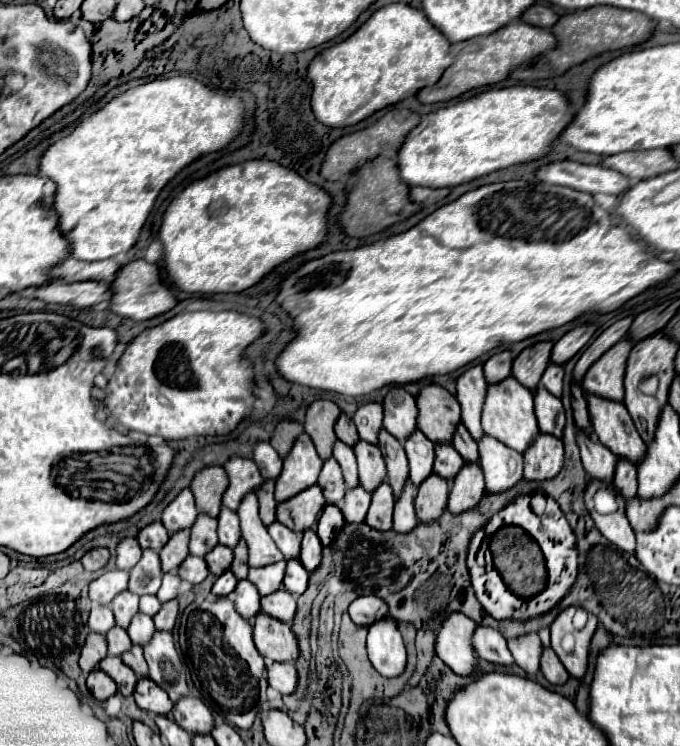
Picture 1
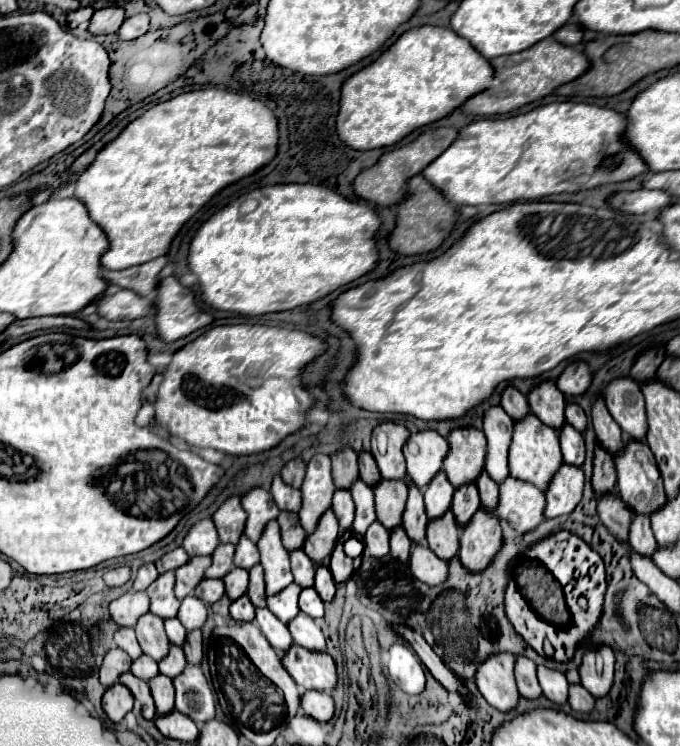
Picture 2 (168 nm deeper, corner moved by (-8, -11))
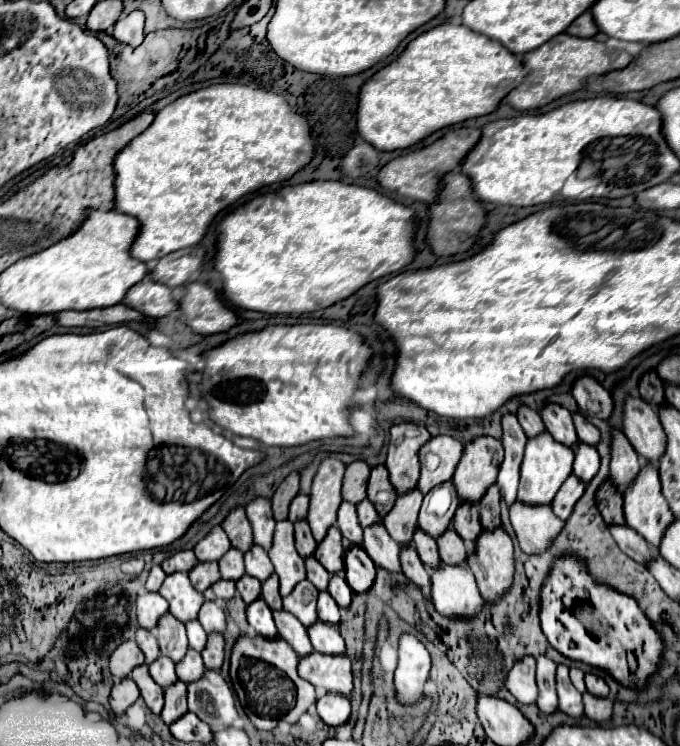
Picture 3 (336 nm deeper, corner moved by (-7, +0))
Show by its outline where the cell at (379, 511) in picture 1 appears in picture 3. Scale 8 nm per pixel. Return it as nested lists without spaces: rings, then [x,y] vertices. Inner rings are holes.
[[[402,544],[400,546],[400,564],[402,564],[402,572],[414,582],[420,584],[424,596],[428,596],[428,572],[422,564],[422,560],[416,554],[416,548],[412,544]]]

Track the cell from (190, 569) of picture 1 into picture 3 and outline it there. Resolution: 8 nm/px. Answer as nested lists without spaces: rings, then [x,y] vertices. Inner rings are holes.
[[[220,578],[218,582],[214,582],[212,586],[208,586],[204,590],[206,600],[224,600],[224,598],[232,598],[234,594],[236,594],[234,582],[232,580],[224,580],[224,578]]]

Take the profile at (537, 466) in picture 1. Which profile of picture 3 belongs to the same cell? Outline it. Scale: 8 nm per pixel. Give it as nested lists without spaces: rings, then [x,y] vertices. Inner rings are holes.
[[[570,474],[570,476],[564,480],[564,484],[560,486],[560,490],[556,492],[554,500],[552,500],[552,510],[554,510],[554,514],[556,514],[558,518],[566,520],[566,518],[572,514],[572,508],[574,508],[574,504],[578,502],[578,498],[584,494],[584,488],[586,488],[584,482],[582,482],[578,476]]]

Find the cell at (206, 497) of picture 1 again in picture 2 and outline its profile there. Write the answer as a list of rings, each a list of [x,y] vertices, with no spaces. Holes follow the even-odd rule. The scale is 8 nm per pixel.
[[[231,497],[219,507],[219,511],[213,515],[213,523],[219,531],[221,543],[237,545],[237,539],[245,531],[245,511],[239,503],[239,497]]]

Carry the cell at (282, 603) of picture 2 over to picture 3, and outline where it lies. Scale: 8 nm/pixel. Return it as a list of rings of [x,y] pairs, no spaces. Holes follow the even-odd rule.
[[[308,580],[298,582],[288,596],[282,598],[282,606],[286,612],[294,614],[304,626],[314,624],[318,614],[316,614],[316,588]]]

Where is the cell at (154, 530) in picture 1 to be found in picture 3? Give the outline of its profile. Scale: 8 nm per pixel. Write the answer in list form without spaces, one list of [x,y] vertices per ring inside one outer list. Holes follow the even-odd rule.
[[[180,550],[180,552],[176,552],[174,556],[170,556],[170,558],[166,558],[162,562],[162,570],[166,574],[172,574],[172,572],[188,572],[196,562],[198,560],[196,560],[196,556],[194,556],[192,550]]]

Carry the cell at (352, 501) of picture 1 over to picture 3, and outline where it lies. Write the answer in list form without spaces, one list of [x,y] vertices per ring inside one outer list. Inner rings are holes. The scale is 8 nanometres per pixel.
[[[376,522],[368,528],[364,528],[364,542],[362,542],[366,554],[374,560],[376,566],[388,568],[388,570],[398,570],[400,572],[400,546],[388,536],[388,530],[384,528],[382,522]]]

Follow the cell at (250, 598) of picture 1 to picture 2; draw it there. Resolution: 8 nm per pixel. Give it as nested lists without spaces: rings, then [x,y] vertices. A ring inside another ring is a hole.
[[[257,609],[255,623],[267,637],[267,641],[279,651],[285,653],[293,645],[293,637],[289,635],[289,629],[285,623],[281,623],[269,609]]]

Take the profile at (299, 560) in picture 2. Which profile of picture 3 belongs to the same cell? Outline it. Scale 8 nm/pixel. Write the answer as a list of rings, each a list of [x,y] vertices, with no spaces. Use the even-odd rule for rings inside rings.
[[[306,556],[304,558],[306,564],[306,578],[318,588],[318,590],[326,590],[328,586],[328,572],[324,572],[324,566],[314,558],[314,556]]]

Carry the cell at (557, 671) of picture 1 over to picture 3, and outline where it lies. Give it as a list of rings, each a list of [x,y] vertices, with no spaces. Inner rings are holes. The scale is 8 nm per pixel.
[[[590,692],[582,694],[584,700],[584,714],[596,722],[604,722],[612,716],[612,700],[610,698],[600,698]]]

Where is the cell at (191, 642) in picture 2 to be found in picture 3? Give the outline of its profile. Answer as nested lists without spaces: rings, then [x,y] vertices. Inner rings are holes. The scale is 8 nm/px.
[[[208,634],[208,640],[206,640],[206,646],[204,650],[200,652],[202,654],[202,660],[206,664],[206,668],[220,668],[222,666],[222,658],[224,658],[224,638],[222,634]]]

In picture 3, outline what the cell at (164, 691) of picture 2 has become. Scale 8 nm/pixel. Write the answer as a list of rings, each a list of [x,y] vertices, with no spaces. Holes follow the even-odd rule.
[[[176,680],[168,688],[164,688],[164,708],[160,716],[166,724],[172,724],[172,720],[176,720],[176,716],[182,716],[184,712],[188,712],[186,684],[182,680]]]

